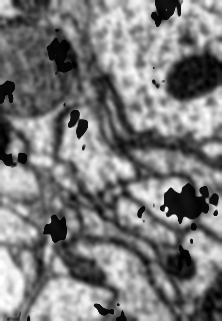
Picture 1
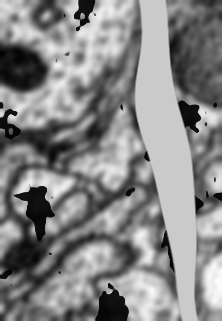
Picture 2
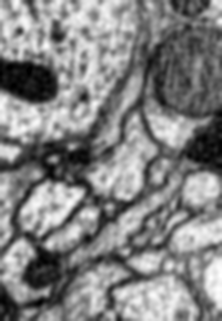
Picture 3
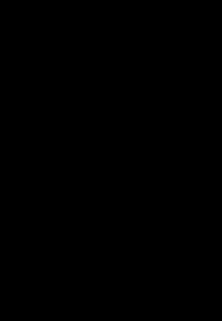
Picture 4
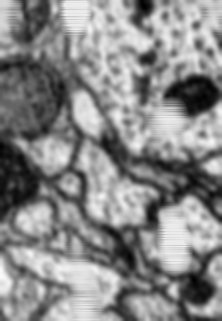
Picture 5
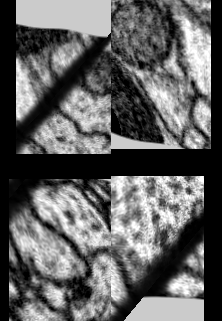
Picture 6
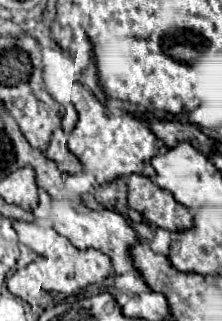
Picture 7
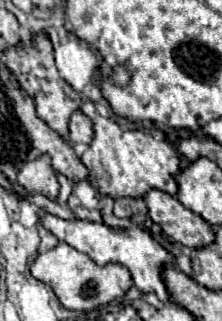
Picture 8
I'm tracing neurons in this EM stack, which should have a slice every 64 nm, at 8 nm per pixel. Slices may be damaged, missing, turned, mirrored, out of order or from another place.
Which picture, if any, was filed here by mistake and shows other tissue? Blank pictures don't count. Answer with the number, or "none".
none

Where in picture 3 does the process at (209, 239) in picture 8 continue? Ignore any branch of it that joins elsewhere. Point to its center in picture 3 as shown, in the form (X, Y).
(84, 223)

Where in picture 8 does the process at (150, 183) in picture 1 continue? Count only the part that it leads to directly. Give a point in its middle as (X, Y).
(213, 194)

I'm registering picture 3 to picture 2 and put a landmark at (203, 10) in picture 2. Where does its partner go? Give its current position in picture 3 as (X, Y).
(181, 19)

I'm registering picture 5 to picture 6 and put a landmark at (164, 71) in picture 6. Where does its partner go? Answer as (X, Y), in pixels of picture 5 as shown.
(44, 130)

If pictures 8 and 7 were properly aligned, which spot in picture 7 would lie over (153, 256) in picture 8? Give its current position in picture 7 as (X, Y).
(134, 243)

